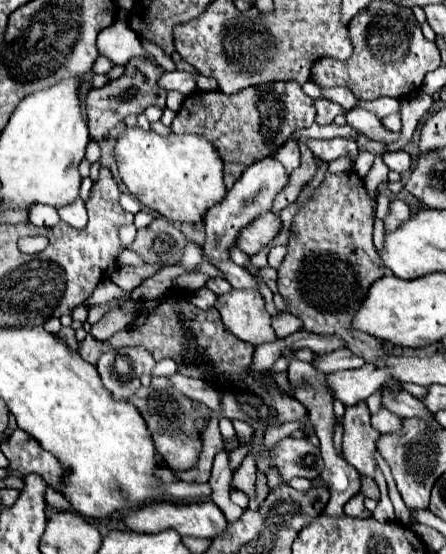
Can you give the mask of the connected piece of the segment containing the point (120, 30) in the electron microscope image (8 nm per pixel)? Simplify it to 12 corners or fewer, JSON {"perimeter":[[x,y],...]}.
{"perimeter":[[126,22],[98,36],[98,52],[124,66],[134,56],[156,60]]}

